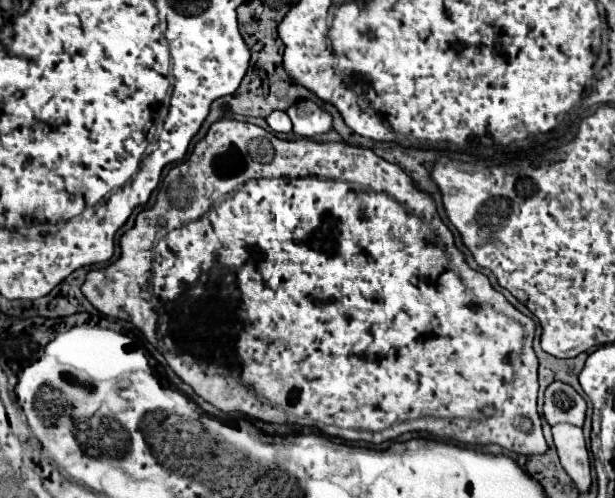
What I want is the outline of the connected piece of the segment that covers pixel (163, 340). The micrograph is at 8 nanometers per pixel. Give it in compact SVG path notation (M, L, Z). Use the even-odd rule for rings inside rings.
M217 120L211 124L207 138L197 142L191 156L187 160L175 164L169 170L169 174L165 176L165 180L159 188L155 206L151 210L147 210L147 208L141 210L137 214L135 226L121 236L121 258L105 268L91 270L87 274L87 280L81 286L81 290L83 290L85 298L101 314L131 322L135 328L139 328L141 334L165 356L171 370L185 384L189 384L199 398L203 398L205 402L209 402L211 406L215 406L221 412L239 412L239 414L245 414L253 420L281 424L281 426L289 424L289 426L299 426L299 428L319 428L323 424L323 426L369 430L369 432L383 432L389 426L393 426L395 422L417 420L417 418L427 416L427 418L439 420L439 430L437 430L437 432L441 432L439 438L449 438L459 444L471 444L471 446L499 444L499 446L507 448L509 452L517 452L517 454L525 456L545 454L547 442L543 438L541 416L537 412L537 388L539 388L539 384L537 384L537 356L531 346L533 336L535 336L535 322L531 318L527 318L525 314L521 314L511 302L507 302L507 298L491 286L489 278L483 272L469 268L465 254L459 248L455 254L451 254L451 248L457 248L453 242L453 234L441 222L433 196L419 190L407 172L403 172L397 164L391 164L391 162L379 158L373 150L349 146L343 142L319 144L313 139L304 137L291 141L280 140L275 138L271 132L267 132L255 124L247 124L247 122L239 122L239 120ZM359 168L367 168L367 186L365 188L363 188L363 184L353 186L353 182L361 180ZM221 258L237 258L237 262L233 264L235 270L231 264L227 266L227 270L221 270Z

